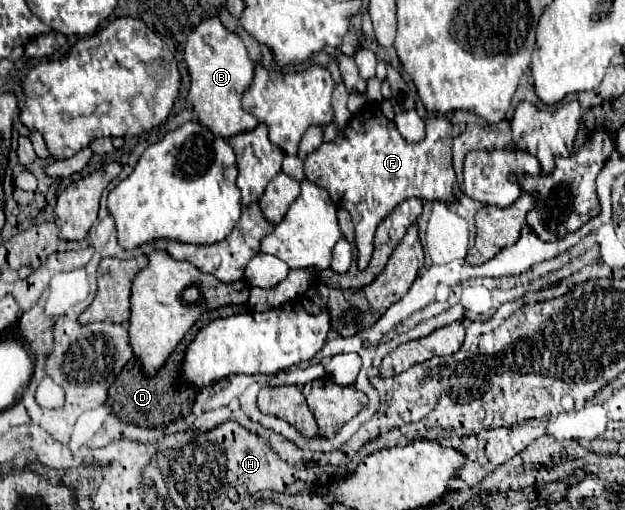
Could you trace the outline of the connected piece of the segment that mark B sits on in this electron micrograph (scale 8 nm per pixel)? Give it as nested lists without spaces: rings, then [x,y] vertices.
[[[211,17],[201,21],[191,31],[191,35],[187,37],[183,57],[191,75],[191,87],[187,99],[193,105],[199,123],[207,127],[215,137],[223,139],[253,131],[257,127],[257,119],[245,113],[241,107],[241,97],[245,89],[251,85],[255,71],[243,41],[235,33],[227,31],[217,17]]]

